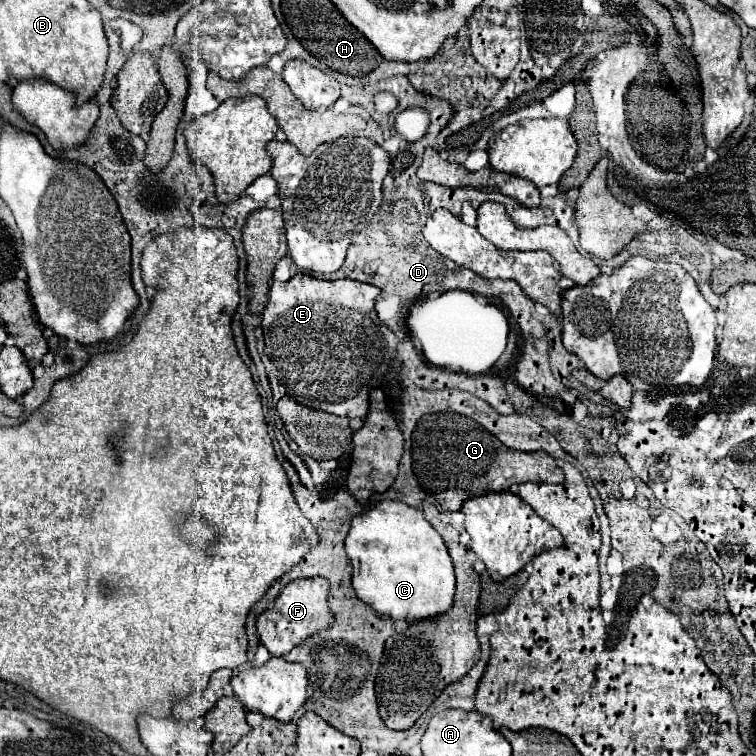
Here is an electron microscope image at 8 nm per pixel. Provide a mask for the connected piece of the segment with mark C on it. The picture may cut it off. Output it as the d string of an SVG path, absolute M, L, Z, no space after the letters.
M384 499L372 511L352 517L344 541L354 567L352 587L374 611L392 619L426 619L444 613L454 597L454 567L440 533L424 519L424 513L402 501Z

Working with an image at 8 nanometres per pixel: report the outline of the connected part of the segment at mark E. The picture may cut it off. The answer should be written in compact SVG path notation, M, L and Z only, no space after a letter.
M302 273L294 275L286 283L280 281L272 283L268 305L262 311L262 331L266 343L264 353L276 365L278 381L286 387L286 393L294 401L348 419L366 417L370 389L380 385L382 377L388 371L388 365L396 355L396 345L398 345L398 337L376 315L374 303L378 293L380 289L368 283L352 279L324 281Z

